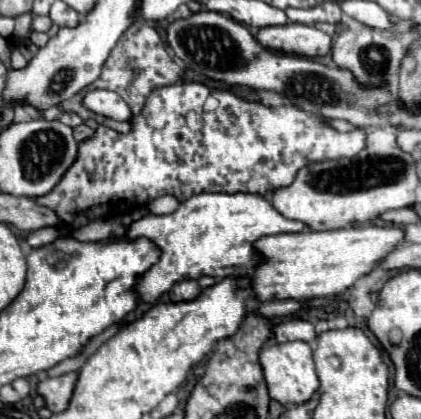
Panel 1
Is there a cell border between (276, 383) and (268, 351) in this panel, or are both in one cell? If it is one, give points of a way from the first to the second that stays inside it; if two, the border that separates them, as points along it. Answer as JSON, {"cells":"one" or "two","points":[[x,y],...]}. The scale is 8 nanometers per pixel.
{"cells":"one","points":[[273,367]]}

